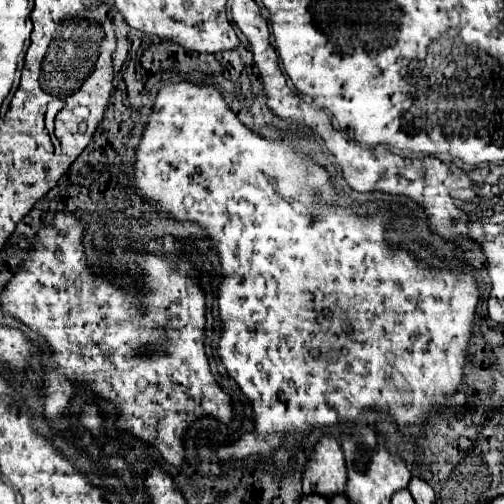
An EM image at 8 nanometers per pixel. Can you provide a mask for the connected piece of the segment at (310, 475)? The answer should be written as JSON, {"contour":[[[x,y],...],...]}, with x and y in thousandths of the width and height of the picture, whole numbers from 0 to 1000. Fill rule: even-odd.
{"contour":[[[641,865],[601,940],[601,980],[625,976],[645,988],[685,980],[688,972],[688,925],[673,877],[657,865]]]}

